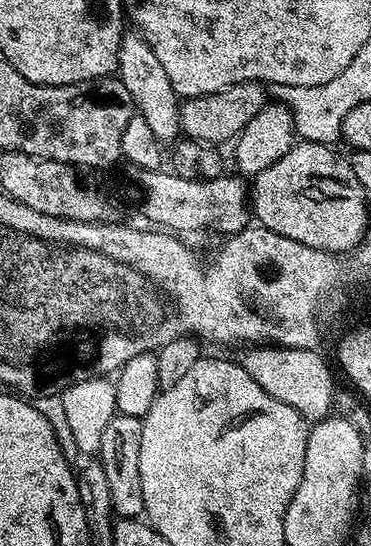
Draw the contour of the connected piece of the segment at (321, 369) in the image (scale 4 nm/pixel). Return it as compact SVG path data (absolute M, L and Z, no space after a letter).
M251 346L241 357L241 364L273 400L281 400L281 404L289 404L306 418L308 423L320 422L332 413L331 405L335 402L335 378L327 367L325 359L319 355L318 349L302 350L301 348L285 348L284 346Z

